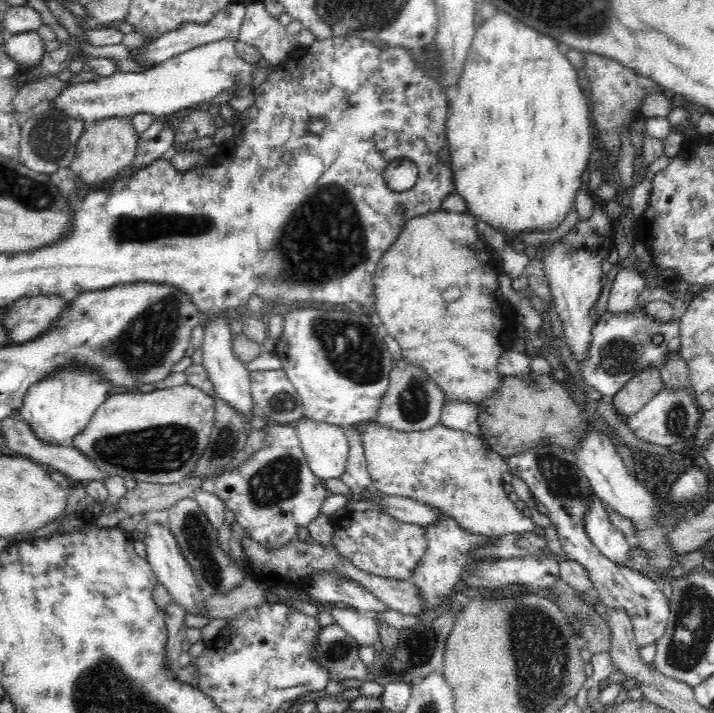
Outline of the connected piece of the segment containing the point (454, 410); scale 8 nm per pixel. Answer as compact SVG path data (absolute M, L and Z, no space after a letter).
M446 403L441 412L440 422L446 428L460 430L474 436L482 437L478 424L479 410L476 405L468 403Z

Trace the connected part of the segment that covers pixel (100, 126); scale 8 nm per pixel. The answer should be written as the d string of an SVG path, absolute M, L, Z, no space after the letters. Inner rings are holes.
M117 117L100 119L96 126L89 127L85 131L81 139L78 140L77 154L69 167L86 186L106 184L106 181L116 177L120 170L130 166L138 154L139 137L131 123L124 119Z

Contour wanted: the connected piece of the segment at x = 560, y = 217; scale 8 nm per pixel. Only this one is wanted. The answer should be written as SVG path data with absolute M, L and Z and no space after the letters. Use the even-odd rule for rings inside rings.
M498 12L493 18L486 19L484 24L475 32L470 51L468 51L465 66L458 82L458 94L454 102L449 106L445 122L445 142L450 151L449 166L452 171L454 190L464 198L466 211L476 220L480 220L491 226L498 233L516 234L526 241L529 233L554 231L562 226L568 219L570 212L574 212L574 200L582 186L582 176L588 170L590 152L592 150L592 128L588 117L588 97L585 88L578 84L576 69L566 60L564 52L558 52L556 40L550 40L550 36L538 34L532 28L520 24L512 16Z

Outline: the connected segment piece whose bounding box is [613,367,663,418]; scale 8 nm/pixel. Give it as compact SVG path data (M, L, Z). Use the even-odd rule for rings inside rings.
M656 367L646 369L629 380L616 396L613 407L621 418L636 414L662 390L662 379Z

